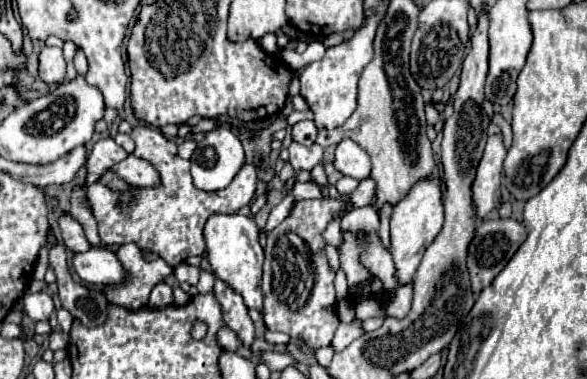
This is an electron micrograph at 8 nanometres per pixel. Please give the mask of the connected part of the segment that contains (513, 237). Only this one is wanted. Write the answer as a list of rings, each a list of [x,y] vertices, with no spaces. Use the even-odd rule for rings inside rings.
[[[501,218],[501,220],[485,220],[477,228],[477,236],[473,238],[469,246],[469,258],[467,258],[467,268],[471,274],[471,290],[479,294],[485,286],[493,282],[493,278],[505,268],[505,264],[513,258],[517,248],[525,242],[525,226],[513,218]]]

